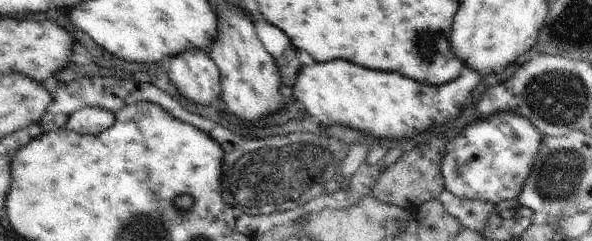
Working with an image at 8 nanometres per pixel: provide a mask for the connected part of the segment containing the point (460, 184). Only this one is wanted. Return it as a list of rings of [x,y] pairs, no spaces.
[[[513,113],[493,114],[491,118],[469,126],[445,150],[441,165],[445,188],[460,199],[479,199],[495,204],[515,199],[523,188],[524,180],[537,164],[538,146],[544,136],[525,117]]]

